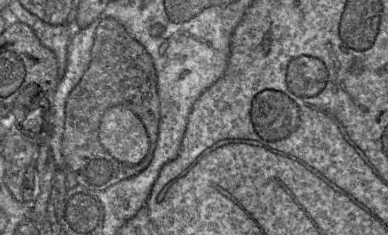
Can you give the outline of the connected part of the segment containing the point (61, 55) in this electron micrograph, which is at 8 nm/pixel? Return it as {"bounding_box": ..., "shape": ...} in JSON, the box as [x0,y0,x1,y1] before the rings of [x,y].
{"bounding_box":[31,18,75,81],"shape":[[[38,18],[31,28],[40,42],[55,54],[58,62],[58,78],[60,81],[66,71],[68,45],[75,27],[67,23],[51,25]]]}

